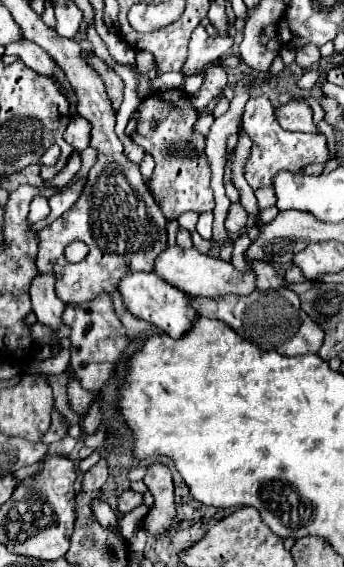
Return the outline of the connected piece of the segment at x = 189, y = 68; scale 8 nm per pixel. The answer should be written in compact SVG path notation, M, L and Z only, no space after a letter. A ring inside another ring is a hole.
M199 26L199 30L195 30L191 34L191 42L189 42L189 58L183 66L181 72L193 72L199 70L203 64L217 60L221 56L225 56L233 46L233 38L209 38L207 30L203 26Z

